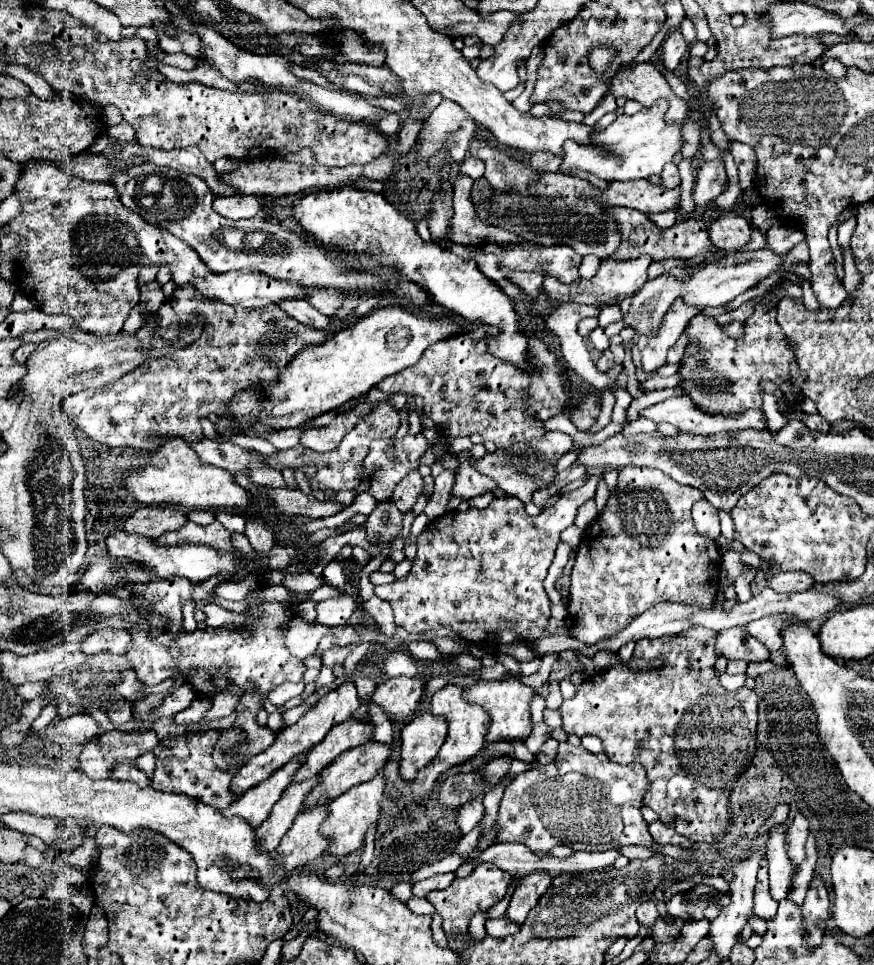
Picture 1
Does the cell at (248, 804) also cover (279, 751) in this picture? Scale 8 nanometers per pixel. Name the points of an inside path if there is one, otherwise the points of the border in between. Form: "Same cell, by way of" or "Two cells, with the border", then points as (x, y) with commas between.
Two cells, with the border (239, 797), (248, 790), (255, 788), (258, 784), (261, 784), (264, 780), (267, 780), (276, 770), (280, 770), (282, 766), (298, 757)

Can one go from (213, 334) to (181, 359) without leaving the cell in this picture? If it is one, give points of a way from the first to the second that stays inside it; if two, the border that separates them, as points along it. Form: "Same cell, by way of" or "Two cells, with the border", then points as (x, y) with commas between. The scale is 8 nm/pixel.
Same cell, by way of (200, 350)

